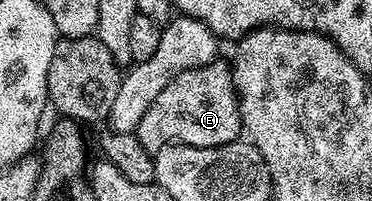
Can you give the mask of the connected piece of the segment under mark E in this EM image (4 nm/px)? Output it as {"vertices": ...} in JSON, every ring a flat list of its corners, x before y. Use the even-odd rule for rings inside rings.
{"vertices":[[216,59,174,77,169,87,153,99,153,107,145,111,145,119,141,119,137,132,141,143,151,154,172,143,217,147,240,140,239,99,230,64,226,60]]}

